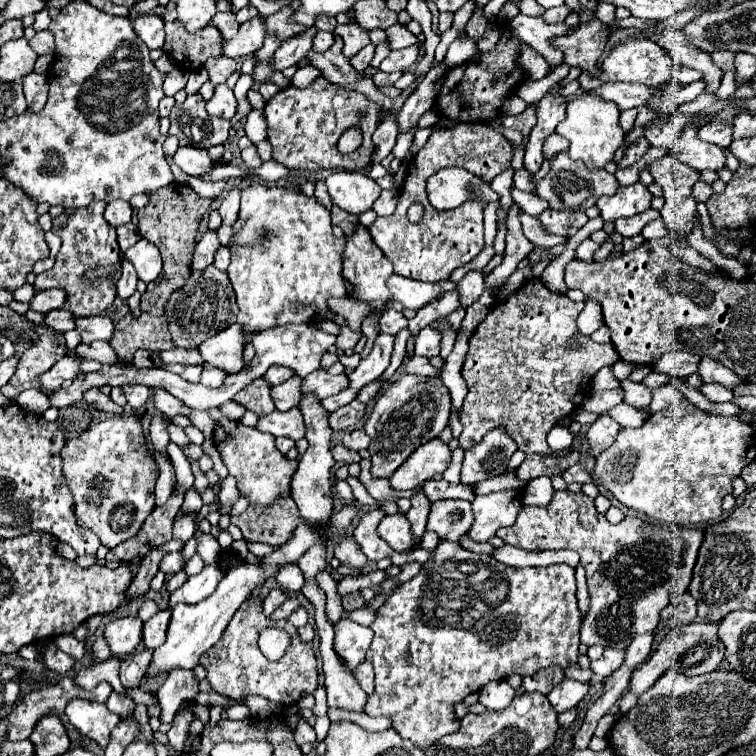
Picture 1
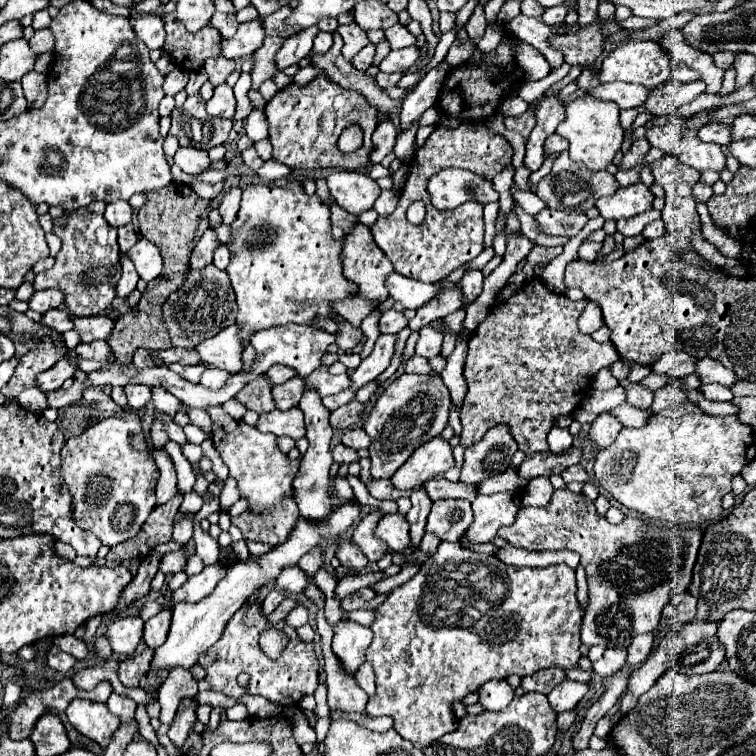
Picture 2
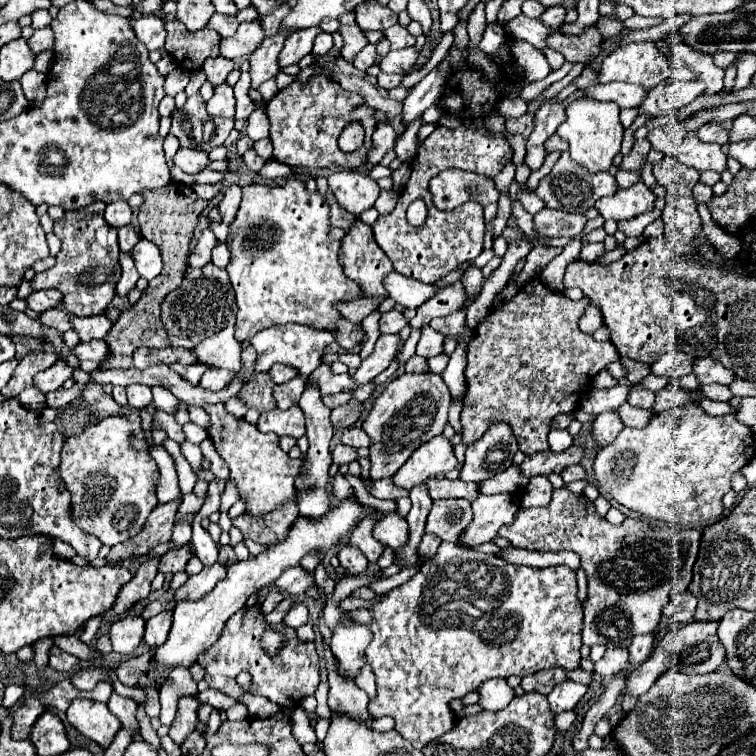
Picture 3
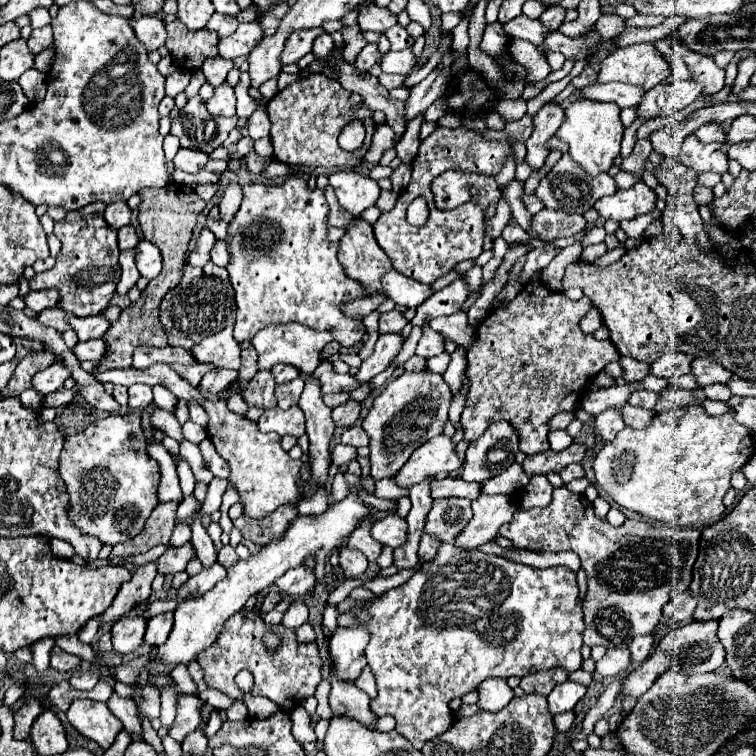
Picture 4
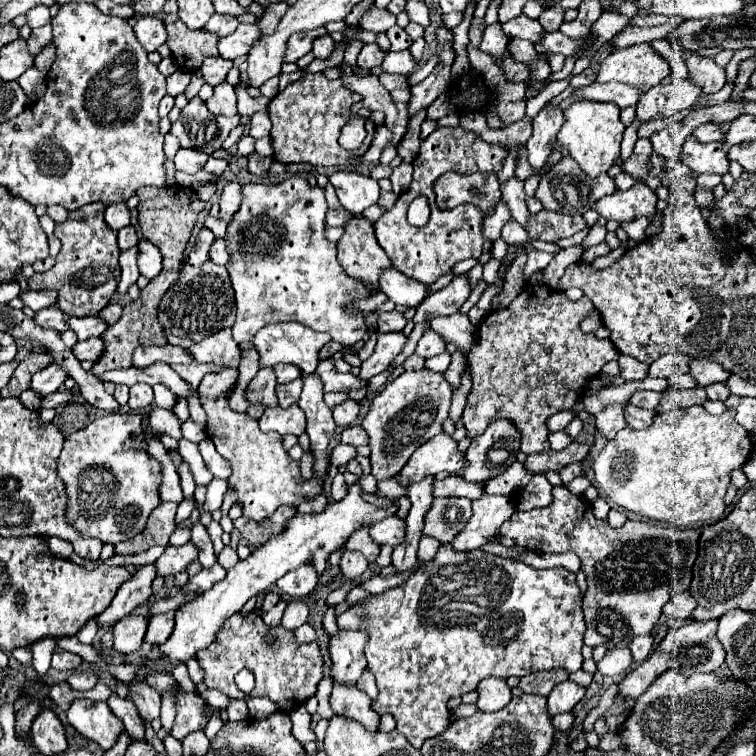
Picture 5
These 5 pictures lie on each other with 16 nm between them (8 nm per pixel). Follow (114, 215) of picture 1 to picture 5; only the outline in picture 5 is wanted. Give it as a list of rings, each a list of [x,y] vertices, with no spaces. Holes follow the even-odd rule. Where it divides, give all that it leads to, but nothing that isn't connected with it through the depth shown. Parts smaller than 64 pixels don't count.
[[[120,202],[120,204],[110,204],[108,208],[106,208],[106,224],[114,230],[114,232],[118,232],[120,228],[124,228],[124,226],[128,226],[130,224],[130,212],[128,212],[128,208],[126,208],[126,204],[124,202]]]

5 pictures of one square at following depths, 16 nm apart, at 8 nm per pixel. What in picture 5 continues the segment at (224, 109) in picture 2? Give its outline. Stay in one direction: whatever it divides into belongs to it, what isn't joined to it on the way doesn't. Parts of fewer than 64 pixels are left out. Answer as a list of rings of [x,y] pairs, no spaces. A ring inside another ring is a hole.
[[[222,82],[214,88],[212,98],[206,100],[206,106],[212,114],[222,114],[222,116],[234,116],[236,114],[236,94],[232,84]]]

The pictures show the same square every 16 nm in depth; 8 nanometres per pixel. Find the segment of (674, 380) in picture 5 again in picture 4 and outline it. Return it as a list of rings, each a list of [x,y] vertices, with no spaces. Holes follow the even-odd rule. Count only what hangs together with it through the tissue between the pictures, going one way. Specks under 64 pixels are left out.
[[[686,374],[679,377],[674,376],[674,378],[668,379],[668,383],[676,388],[688,390],[695,389],[699,386],[692,374]]]

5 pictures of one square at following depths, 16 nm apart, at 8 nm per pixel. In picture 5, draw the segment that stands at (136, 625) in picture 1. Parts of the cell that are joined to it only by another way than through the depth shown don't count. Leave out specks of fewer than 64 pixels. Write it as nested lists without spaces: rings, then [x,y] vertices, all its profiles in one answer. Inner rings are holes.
[[[126,616],[114,624],[114,650],[122,654],[136,652],[146,636],[148,618],[146,616]]]

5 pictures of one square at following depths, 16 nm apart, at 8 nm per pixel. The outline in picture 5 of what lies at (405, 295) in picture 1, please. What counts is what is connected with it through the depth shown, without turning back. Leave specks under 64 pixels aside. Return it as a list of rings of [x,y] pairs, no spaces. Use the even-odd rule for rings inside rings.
[[[384,268],[380,274],[380,290],[394,302],[404,306],[418,306],[428,296],[428,286],[396,272],[396,268]]]

